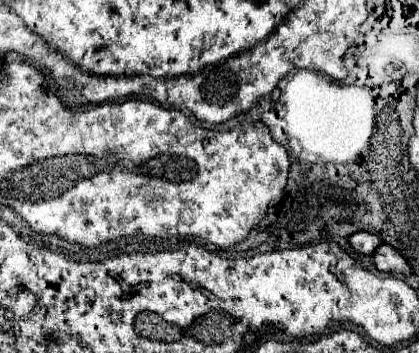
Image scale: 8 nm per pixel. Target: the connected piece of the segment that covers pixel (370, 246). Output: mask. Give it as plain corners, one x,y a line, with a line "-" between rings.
358,231
358,233
354,233
354,235
348,239
348,243
350,243
350,247
352,247
356,253
360,253
360,255
372,255
374,249
376,249
382,241
380,241
380,237
376,237
376,235
370,235
370,233
366,233
366,231

